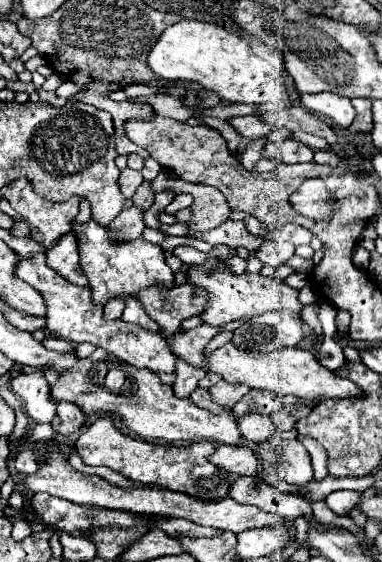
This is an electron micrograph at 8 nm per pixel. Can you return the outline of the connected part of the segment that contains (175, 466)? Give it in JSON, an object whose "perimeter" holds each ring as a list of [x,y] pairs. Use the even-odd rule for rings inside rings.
{"perimeter":[[[99,418],[95,420],[75,442],[75,450],[81,456],[81,460],[89,466],[107,466],[115,470],[117,474],[123,474],[125,478],[141,484],[155,484],[173,492],[183,492],[187,496],[193,496],[197,500],[213,502],[223,500],[229,496],[229,474],[221,468],[215,468],[209,464],[207,456],[215,452],[215,446],[211,442],[195,442],[187,448],[175,448],[175,446],[157,446],[141,440],[133,440],[125,434],[121,434],[111,418]]]}

